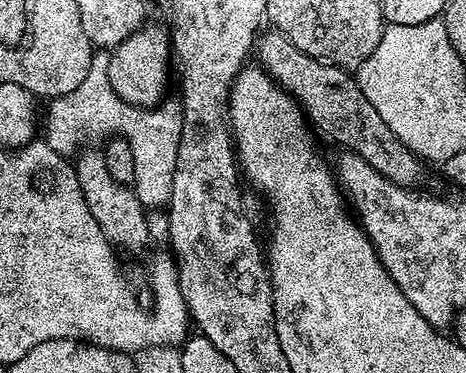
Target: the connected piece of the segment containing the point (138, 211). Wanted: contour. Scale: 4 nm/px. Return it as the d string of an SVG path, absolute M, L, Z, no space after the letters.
M87 148L74 159L75 175L81 184L81 192L85 196L85 204L89 204L89 212L93 220L101 228L108 242L116 251L127 254L139 254L151 242L151 230L147 227L148 211L141 205L131 186L117 184L105 165L102 149Z

